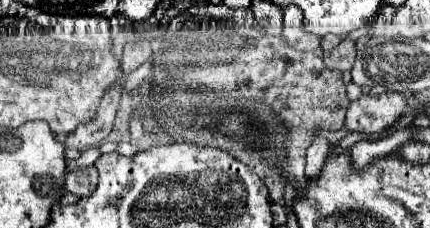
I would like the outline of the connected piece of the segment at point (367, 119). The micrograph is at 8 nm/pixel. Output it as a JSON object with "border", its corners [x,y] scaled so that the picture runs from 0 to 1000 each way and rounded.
{"border":[[[891,399],[881,417],[844,408],[807,478],[798,557],[830,583],[886,583],[905,566],[947,487],[947,434],[937,408]]]}

